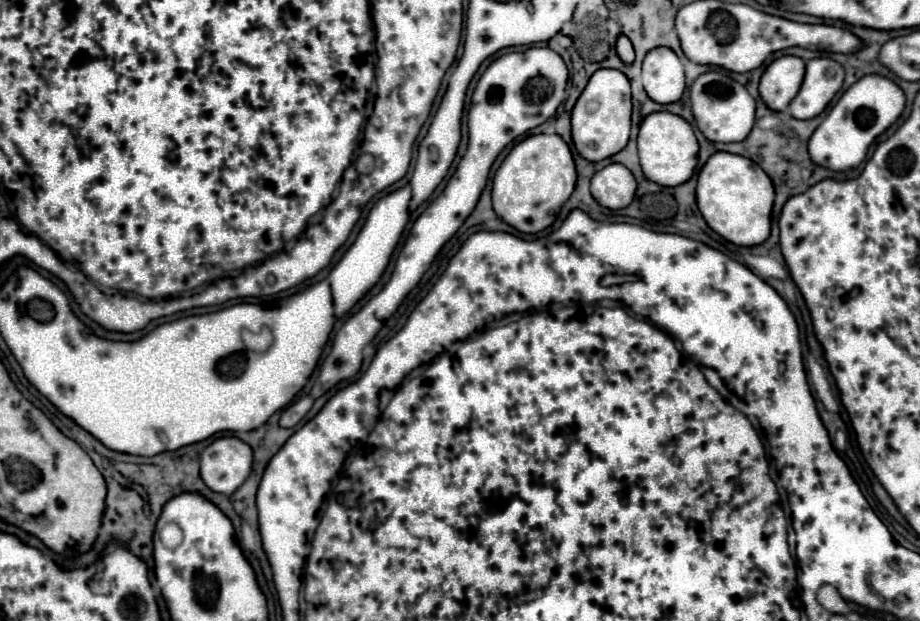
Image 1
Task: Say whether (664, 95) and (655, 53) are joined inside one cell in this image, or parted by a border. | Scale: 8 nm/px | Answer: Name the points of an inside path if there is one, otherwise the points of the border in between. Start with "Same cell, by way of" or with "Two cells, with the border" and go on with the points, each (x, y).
Same cell, by way of (664, 84)

